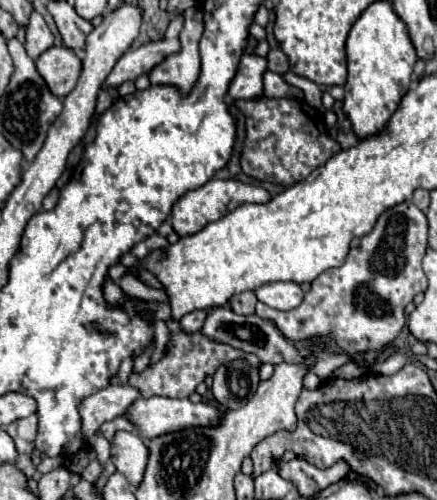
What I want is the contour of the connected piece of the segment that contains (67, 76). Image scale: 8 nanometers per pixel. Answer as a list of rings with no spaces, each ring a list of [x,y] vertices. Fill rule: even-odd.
[[[53,46],[37,58],[37,70],[45,78],[49,90],[65,98],[81,74],[81,58],[67,46]]]

